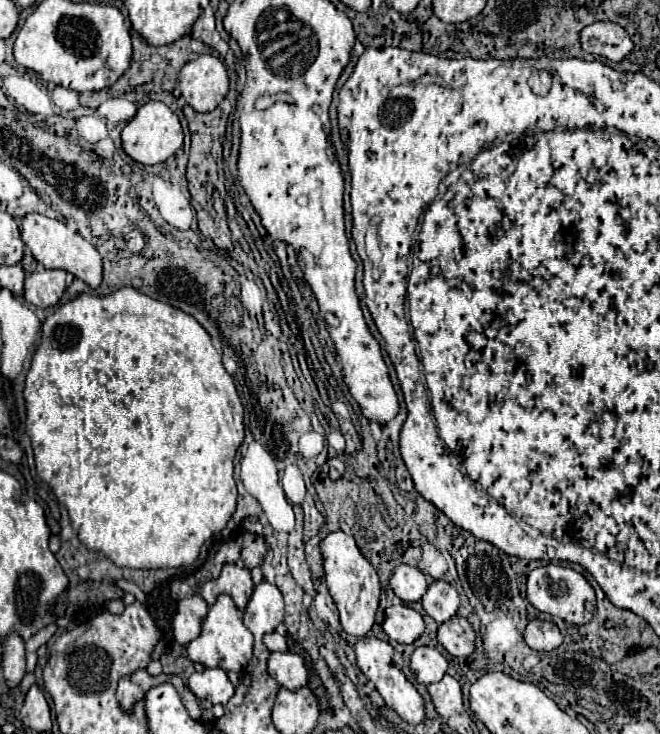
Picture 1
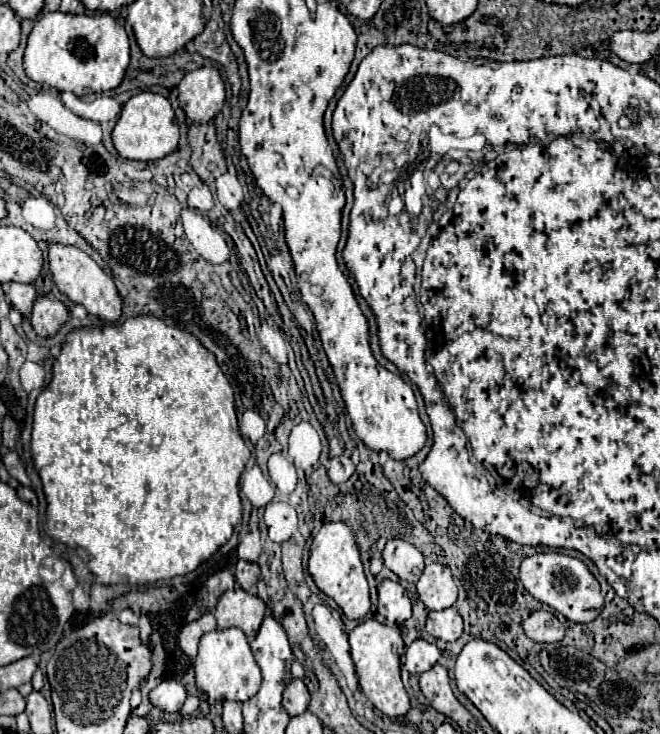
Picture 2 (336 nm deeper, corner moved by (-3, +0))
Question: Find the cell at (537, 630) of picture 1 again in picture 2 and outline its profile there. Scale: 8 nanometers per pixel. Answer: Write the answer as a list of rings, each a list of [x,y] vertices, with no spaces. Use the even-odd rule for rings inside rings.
[[[547,610],[533,612],[523,622],[523,630],[533,642],[559,642],[565,636],[563,622],[553,612]]]

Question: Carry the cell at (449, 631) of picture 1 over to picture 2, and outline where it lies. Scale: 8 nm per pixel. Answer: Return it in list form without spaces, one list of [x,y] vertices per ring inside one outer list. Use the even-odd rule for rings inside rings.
[[[455,608],[449,610],[439,610],[439,612],[429,612],[425,630],[439,640],[445,642],[455,642],[463,634],[463,620]]]

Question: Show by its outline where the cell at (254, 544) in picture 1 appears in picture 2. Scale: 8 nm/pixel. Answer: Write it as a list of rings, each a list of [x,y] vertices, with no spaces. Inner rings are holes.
[[[239,560],[237,562],[237,568],[235,568],[235,582],[245,590],[249,592],[257,580],[261,576],[261,570],[257,564],[251,564],[251,562],[245,562],[245,560]]]

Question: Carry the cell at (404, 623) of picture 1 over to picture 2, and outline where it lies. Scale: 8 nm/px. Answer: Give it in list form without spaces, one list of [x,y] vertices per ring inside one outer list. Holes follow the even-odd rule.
[[[381,580],[377,592],[379,592],[377,612],[383,614],[389,624],[401,624],[407,618],[411,618],[411,600],[399,582]]]

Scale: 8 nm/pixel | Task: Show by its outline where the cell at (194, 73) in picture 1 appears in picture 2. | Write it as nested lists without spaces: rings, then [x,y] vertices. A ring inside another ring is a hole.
[[[217,68],[187,72],[179,84],[179,106],[195,124],[209,124],[225,104],[225,84]]]

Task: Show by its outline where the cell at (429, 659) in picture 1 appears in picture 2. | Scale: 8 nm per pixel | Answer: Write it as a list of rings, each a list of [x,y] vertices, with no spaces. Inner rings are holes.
[[[417,638],[407,648],[407,670],[411,674],[423,674],[431,670],[433,664],[437,664],[439,656],[441,656],[441,650],[435,644]]]

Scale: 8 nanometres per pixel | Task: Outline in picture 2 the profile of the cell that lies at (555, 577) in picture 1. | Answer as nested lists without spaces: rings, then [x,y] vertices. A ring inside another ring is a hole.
[[[561,552],[533,554],[521,562],[519,576],[521,576],[525,590],[533,598],[551,606],[553,610],[557,610],[571,622],[581,622],[581,624],[591,622],[603,610],[603,596],[599,590],[599,582],[579,558],[573,558]]]

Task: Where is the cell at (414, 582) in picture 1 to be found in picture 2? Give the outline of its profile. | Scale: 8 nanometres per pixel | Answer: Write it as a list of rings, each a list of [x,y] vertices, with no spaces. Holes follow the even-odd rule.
[[[399,538],[389,540],[385,544],[383,560],[391,572],[395,572],[401,580],[407,580],[407,582],[417,582],[425,566],[423,554],[413,544]]]

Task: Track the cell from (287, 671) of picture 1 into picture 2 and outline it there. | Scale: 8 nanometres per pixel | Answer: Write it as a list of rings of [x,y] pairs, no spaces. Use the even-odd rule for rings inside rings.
[[[293,680],[283,692],[283,706],[289,716],[299,716],[309,706],[309,690],[303,680]]]

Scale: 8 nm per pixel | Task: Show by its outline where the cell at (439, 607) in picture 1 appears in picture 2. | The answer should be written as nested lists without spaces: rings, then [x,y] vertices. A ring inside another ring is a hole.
[[[427,564],[417,580],[417,594],[429,610],[451,608],[457,602],[457,586],[451,570],[443,564]]]

